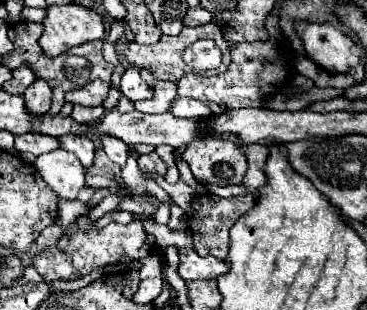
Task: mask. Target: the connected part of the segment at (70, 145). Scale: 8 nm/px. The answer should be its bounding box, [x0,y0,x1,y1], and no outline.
[58,134,94,168]

